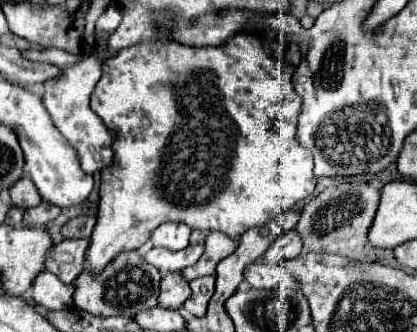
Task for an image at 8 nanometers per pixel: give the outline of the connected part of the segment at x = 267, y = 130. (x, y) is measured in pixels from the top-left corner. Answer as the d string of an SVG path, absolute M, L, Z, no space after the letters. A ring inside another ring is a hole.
M236 34L228 38L228 42L220 48L196 48L196 46L182 46L174 42L142 42L138 46L130 46L126 50L120 50L114 58L108 58L102 64L102 78L98 80L90 106L100 116L104 126L116 134L112 142L114 150L114 162L106 170L102 170L102 182L100 182L100 206L98 206L98 220L94 226L94 232L90 236L90 246L86 252L86 272L100 274L110 260L114 260L122 252L138 250L164 222L184 222L190 228L196 230L218 230L224 232L230 238L240 238L246 230L266 224L268 220L288 212L296 202L304 200L314 192L316 178L312 174L312 154L310 150L302 148L296 142L296 122L300 114L300 96L292 88L292 74L294 66L288 62L282 62L282 70L274 68L276 60L264 52L264 46L258 36L252 34Z

